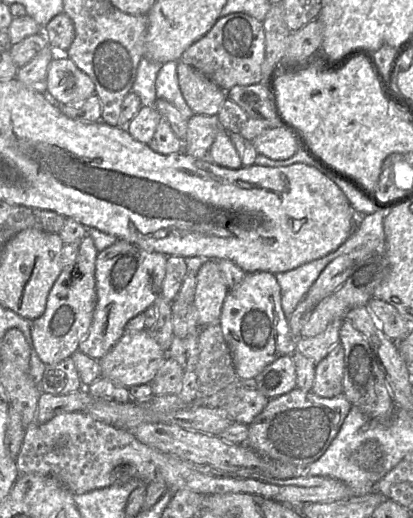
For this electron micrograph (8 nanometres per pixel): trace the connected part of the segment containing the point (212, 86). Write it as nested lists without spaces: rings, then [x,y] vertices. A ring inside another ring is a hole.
[[[177,63],[177,77],[182,95],[194,115],[216,116],[227,92],[200,71],[185,64]]]

